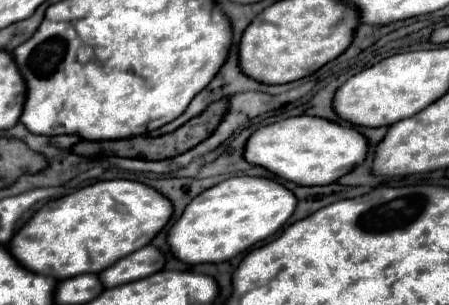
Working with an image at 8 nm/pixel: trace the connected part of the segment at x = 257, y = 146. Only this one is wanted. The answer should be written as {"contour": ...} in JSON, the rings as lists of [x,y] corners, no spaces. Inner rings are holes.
{"contour":[[[289,117],[273,125],[257,129],[245,143],[245,161],[265,167],[273,175],[293,181],[297,185],[329,185],[355,165],[363,163],[367,155],[367,139],[353,127],[341,127],[319,117]]]}

